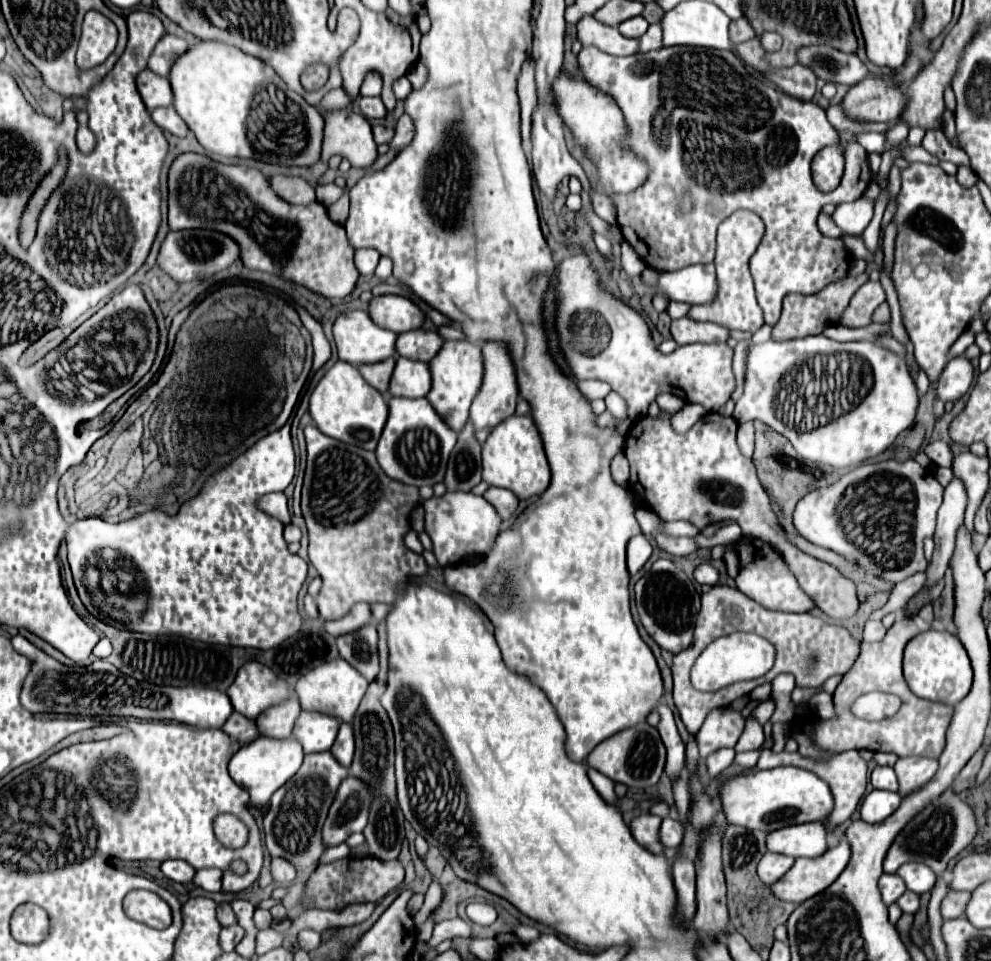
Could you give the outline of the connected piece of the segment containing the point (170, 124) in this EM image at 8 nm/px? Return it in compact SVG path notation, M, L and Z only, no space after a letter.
M172 105L166 107L166 109L154 109L150 115L152 115L152 121L154 121L160 129L170 131L172 135L178 135L178 137L186 137L188 125L186 125L186 123L182 121L182 117L172 109Z

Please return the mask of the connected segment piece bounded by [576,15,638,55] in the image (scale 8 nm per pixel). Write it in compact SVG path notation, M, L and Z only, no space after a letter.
M592 15L584 17L576 27L578 27L578 41L582 43L582 47L594 45L610 55L634 55L638 49L636 39L622 37L616 27L598 23Z

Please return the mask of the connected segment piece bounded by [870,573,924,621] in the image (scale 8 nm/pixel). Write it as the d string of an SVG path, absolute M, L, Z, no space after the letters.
M924 573L912 575L912 577L908 577L906 581L896 583L896 587L894 587L888 603L886 603L882 609L874 611L870 619L880 621L886 613L890 613L890 611L900 611L900 609L906 605L906 601L908 601L914 593L918 593L918 589L922 589L922 587L924 587Z

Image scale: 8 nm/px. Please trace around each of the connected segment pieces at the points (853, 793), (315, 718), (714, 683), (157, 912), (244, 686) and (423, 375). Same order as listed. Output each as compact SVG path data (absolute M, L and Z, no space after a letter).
M762 751L760 761L758 761L758 769L770 769L770 767L780 767L780 765L794 765L794 767L802 767L806 771L816 773L818 777L822 777L822 781L826 781L830 785L830 791L834 793L834 813L830 813L830 817L826 817L826 831L834 831L838 825L842 825L846 819L852 817L852 813L856 811L864 791L866 791L866 761L858 755L858 751L844 751L840 755L834 755L830 761L820 763L820 761L812 761L802 757L800 753L772 753L772 751Z
M302 711L292 737L304 747L304 753L320 753L328 751L338 735L340 721L336 717L316 713L316 711Z
M732 633L728 637L720 637L712 641L696 659L692 671L690 671L690 681L698 691L718 691L724 685L732 685L736 681L748 681L748 679L758 679L770 671L774 665L774 647L750 633Z
M130 891L124 897L124 911L130 919L142 921L148 927L156 929L166 929L172 923L172 913L170 907L150 891Z
M258 661L244 663L226 693L234 711L250 719L256 719L270 705L278 705L278 701L292 697L292 689L286 685L286 681L276 677L272 669Z
M398 357L390 379L392 397L426 397L430 391L430 369L422 361L412 361Z

